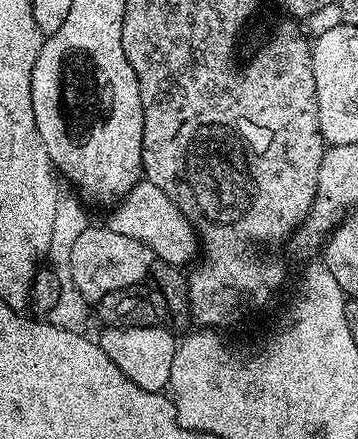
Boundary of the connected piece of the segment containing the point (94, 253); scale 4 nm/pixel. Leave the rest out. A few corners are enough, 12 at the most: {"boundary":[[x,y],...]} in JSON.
{"boundary":[[106,226],[73,242],[73,282],[89,302],[144,283],[145,242]]}

